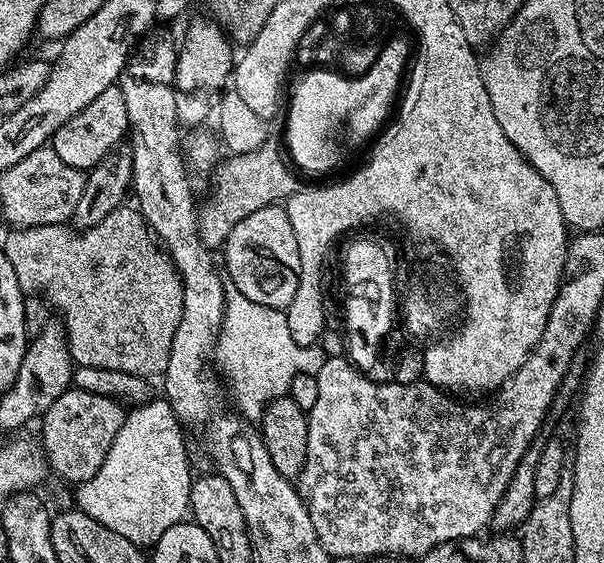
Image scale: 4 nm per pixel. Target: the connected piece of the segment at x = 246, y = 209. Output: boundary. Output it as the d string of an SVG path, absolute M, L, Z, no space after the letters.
M266 140L252 153L230 156L230 161L222 160L216 166L212 174L213 194L209 197L209 205L200 206L197 214L201 242L208 249L220 250L224 246L227 235L233 230L233 225L242 221L251 211L270 203L284 202L297 192L299 182L293 178L294 170L287 164L279 145L278 149L275 142Z

